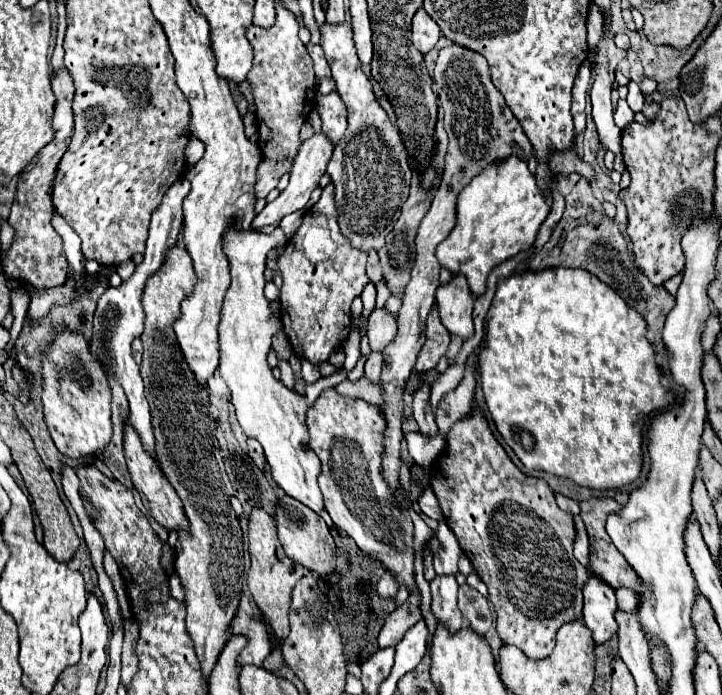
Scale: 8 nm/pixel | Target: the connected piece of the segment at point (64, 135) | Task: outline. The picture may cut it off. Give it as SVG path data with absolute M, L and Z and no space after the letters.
M63 69L59 75L53 77L53 93L57 97L55 115L53 115L55 137L47 147L43 147L43 151L39 151L39 157L35 157L31 169L21 173L15 201L11 207L11 215L9 215L9 223L15 229L15 237L13 237L11 247L1 255L1 267L7 275L7 279L17 279L17 281L23 279L37 289L61 287L65 283L65 277L69 271L69 261L63 251L63 239L51 225L51 219L53 219L51 187L55 181L55 171L57 171L59 159L67 149L67 139L73 135L73 111L71 111L73 91L75 91L73 81L71 81L67 69Z

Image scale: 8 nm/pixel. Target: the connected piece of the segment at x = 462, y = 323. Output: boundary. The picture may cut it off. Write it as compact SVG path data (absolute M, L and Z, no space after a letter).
M457 275L447 285L437 289L437 305L441 323L451 335L457 335L461 339L473 337L473 295L469 291L469 285L465 277Z

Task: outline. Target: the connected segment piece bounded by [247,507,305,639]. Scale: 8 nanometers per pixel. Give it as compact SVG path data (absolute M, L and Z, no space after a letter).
M253 509L251 517L249 517L249 553L251 553L251 569L247 573L247 585L249 591L257 603L257 607L261 609L263 617L267 619L267 623L271 625L273 633L279 639L285 639L289 635L289 605L291 605L291 591L295 587L295 583L299 583L299 579L303 577L303 567L299 567L297 563L293 563L277 537L277 529L275 529L275 521L271 515L267 515L263 509Z

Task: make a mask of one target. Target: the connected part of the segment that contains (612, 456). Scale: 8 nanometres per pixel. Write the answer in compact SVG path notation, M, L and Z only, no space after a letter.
M547 269L547 271L523 271L513 273L507 279L497 283L497 293L493 297L487 321L487 347L479 355L479 373L481 373L481 389L485 393L487 407L497 425L497 431L505 439L505 443L515 451L525 469L541 469L553 473L557 477L567 477L581 487L589 489L621 489L633 483L641 475L643 465L643 427L647 417L655 411L673 403L673 393L661 385L661 371L655 363L655 349L651 341L645 337L647 321L631 309L611 287L603 281L595 279L595 275L583 269Z

